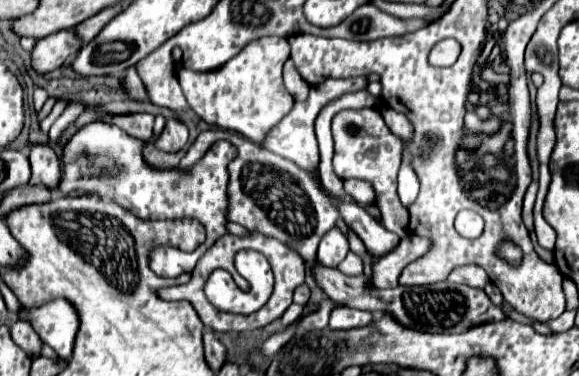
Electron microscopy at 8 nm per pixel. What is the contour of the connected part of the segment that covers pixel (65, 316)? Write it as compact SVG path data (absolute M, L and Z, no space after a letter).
M62 299L50 301L38 309L28 309L28 313L22 313L20 319L26 319L26 315L42 341L46 341L58 353L58 357L70 359L78 331L76 309Z

